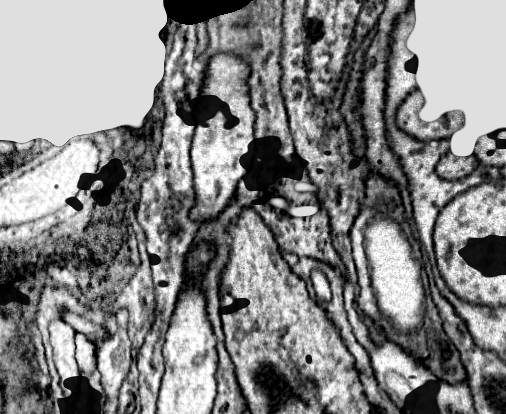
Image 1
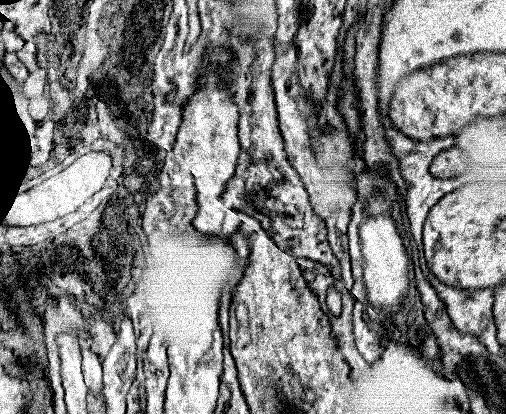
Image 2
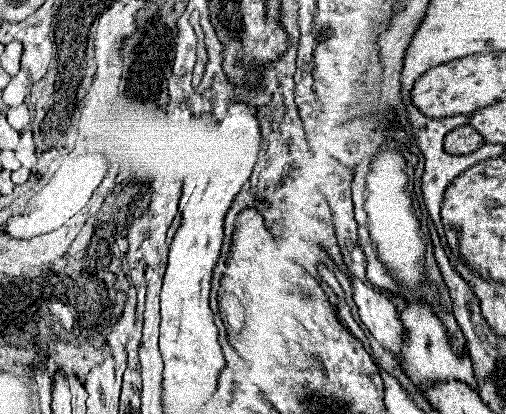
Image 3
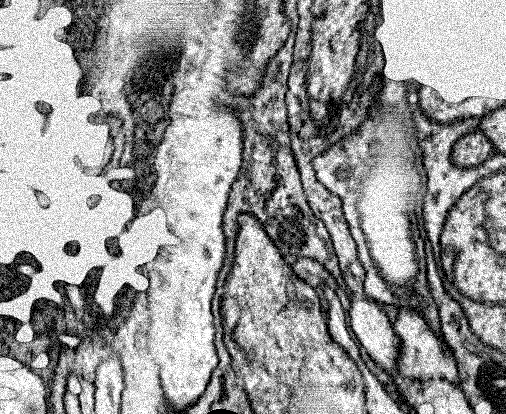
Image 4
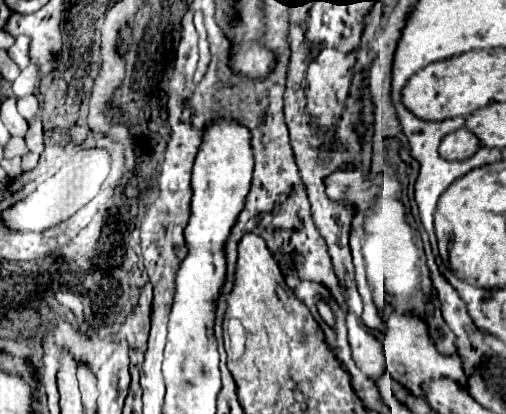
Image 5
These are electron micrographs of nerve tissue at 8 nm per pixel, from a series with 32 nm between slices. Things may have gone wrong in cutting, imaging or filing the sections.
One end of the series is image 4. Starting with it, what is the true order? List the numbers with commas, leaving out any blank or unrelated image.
4, 3, 5, 2, 1

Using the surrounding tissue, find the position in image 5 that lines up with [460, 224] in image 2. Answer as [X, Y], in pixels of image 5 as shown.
[472, 215]

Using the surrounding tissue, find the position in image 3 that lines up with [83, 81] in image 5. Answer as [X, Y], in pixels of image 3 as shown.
[72, 89]

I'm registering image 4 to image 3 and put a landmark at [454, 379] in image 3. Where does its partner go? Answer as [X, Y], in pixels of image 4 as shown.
[441, 383]

